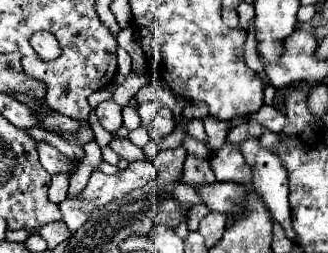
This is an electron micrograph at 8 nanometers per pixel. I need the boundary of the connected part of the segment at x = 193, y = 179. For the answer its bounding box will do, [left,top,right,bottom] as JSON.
[183,155,215,187]

